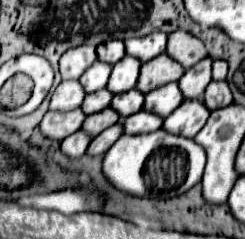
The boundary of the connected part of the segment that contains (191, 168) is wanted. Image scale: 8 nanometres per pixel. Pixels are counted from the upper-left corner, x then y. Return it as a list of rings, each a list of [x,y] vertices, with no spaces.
[[[156,130],[150,134],[120,136],[106,152],[102,162],[102,172],[104,178],[114,188],[130,196],[166,200],[166,198],[182,196],[194,184],[198,184],[202,180],[204,164],[206,164],[206,152],[202,146],[198,146],[190,138]]]

